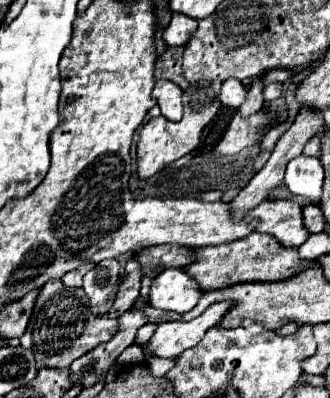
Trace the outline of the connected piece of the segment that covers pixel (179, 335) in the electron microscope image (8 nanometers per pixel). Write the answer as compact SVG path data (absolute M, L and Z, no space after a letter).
M223 300L223 302L211 304L195 320L189 320L189 322L179 320L179 322L159 324L157 332L153 334L153 338L149 342L151 352L155 356L161 356L161 358L177 358L187 348L197 346L197 342L201 342L205 332L209 328L217 326L231 308L233 308L233 302Z

